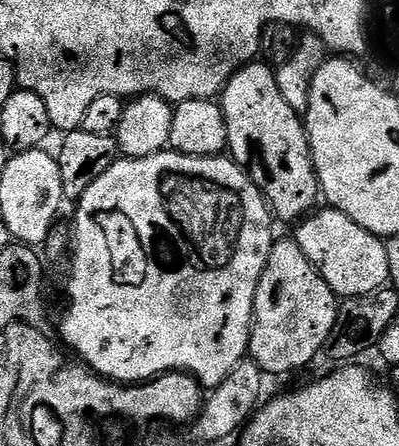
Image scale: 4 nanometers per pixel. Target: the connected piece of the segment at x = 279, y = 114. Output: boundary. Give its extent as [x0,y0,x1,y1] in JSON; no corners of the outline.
[221,60,321,224]

